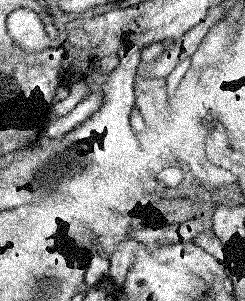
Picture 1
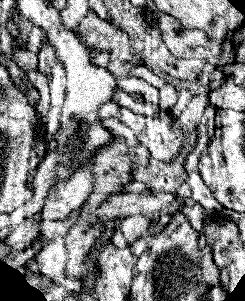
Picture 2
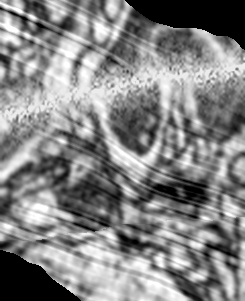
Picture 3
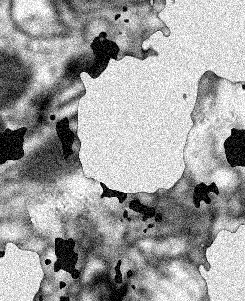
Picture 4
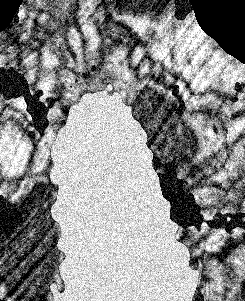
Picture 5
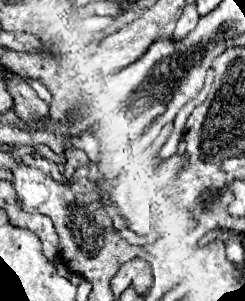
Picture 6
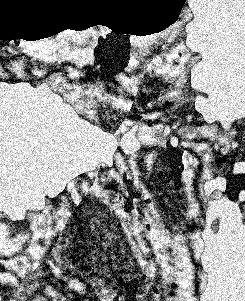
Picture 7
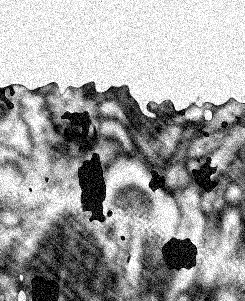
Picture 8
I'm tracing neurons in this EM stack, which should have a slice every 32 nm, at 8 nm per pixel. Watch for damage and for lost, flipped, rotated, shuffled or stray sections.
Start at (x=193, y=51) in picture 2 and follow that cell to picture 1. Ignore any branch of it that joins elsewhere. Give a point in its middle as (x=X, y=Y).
(x=221, y=155)

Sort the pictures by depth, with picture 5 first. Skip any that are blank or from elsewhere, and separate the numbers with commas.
5, 8, 3, 6, 7, 4, 1, 2

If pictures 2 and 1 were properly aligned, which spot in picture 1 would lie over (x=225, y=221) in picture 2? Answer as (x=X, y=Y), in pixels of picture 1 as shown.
(x=110, y=300)

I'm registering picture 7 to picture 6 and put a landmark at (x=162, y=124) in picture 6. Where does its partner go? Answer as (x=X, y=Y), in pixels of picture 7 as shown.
(x=133, y=173)

